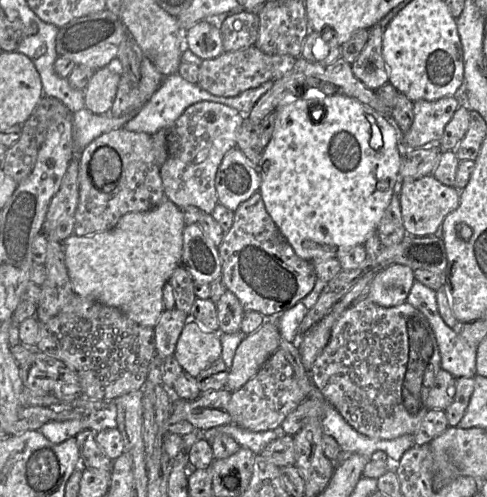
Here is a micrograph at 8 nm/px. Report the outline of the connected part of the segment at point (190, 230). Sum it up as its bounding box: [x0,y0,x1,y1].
[180,223,222,284]

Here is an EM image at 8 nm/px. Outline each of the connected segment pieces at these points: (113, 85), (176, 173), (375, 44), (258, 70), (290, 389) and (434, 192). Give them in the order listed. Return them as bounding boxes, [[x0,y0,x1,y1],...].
[[84,67,122,114],[160,101,244,214],[351,24,388,90],[197,46,297,97],[228,349,304,432],[398,174,460,236]]

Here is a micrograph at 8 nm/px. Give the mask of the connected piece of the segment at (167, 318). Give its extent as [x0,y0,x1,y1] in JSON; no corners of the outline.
[154,308,190,359]

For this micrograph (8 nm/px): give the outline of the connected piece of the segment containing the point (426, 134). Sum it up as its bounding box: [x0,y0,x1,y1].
[389,97,461,149]

